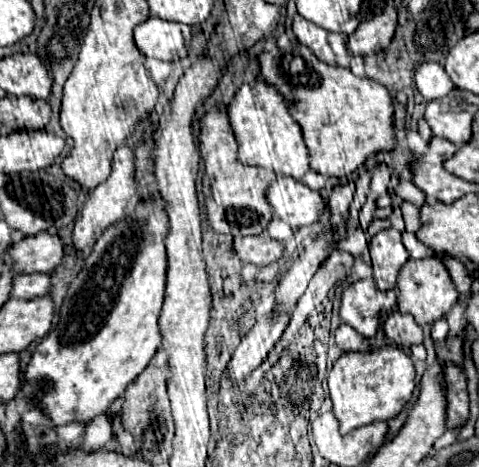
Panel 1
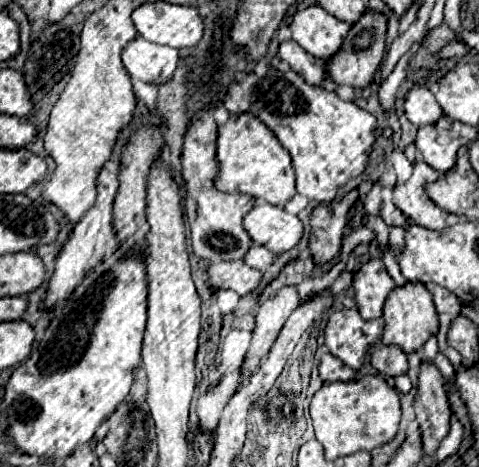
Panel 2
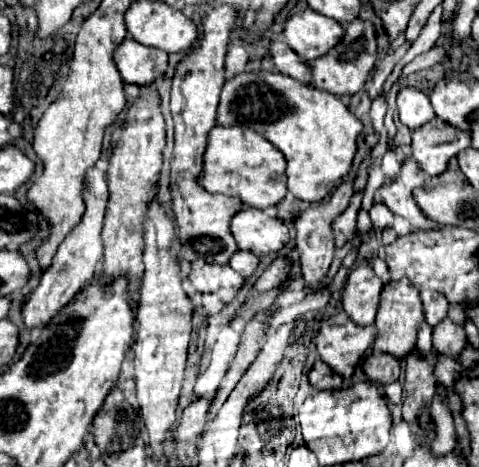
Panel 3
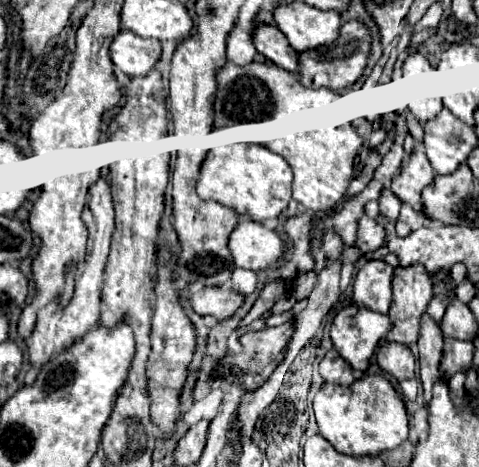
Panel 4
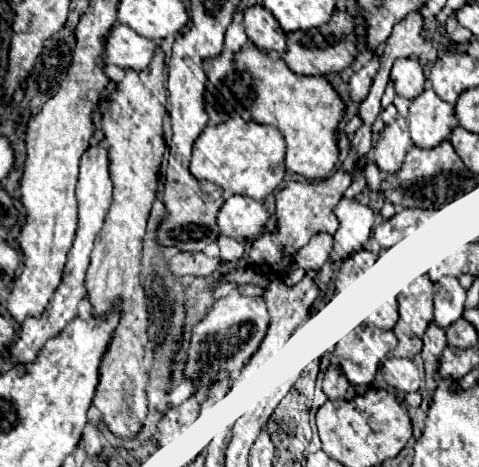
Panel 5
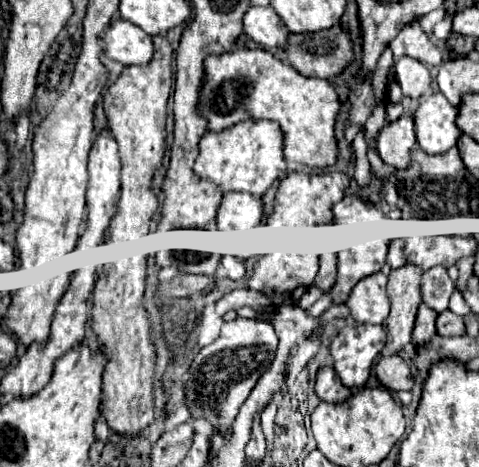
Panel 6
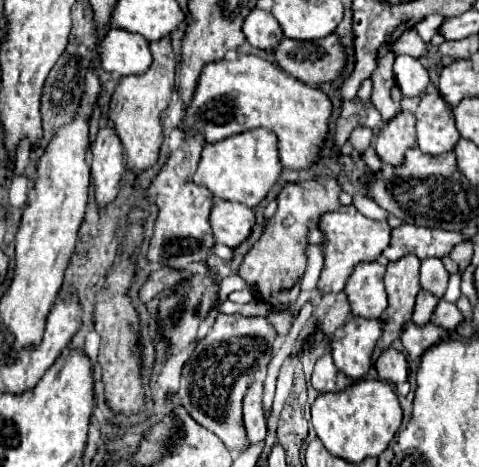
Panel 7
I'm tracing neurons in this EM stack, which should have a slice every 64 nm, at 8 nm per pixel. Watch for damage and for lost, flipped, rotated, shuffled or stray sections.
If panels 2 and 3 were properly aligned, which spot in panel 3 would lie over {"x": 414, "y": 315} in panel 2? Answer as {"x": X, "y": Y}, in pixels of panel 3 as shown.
{"x": 405, "y": 322}

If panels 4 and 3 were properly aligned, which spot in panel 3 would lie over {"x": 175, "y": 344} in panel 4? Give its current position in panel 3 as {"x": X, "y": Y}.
{"x": 167, "y": 322}

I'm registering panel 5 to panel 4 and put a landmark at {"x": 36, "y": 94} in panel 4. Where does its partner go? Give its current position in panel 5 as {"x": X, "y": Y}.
{"x": 34, "y": 88}

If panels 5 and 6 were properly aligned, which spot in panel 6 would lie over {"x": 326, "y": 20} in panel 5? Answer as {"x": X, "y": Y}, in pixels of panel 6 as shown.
{"x": 335, "y": 27}

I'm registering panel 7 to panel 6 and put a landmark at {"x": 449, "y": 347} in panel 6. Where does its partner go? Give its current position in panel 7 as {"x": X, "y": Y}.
{"x": 448, "y": 339}

